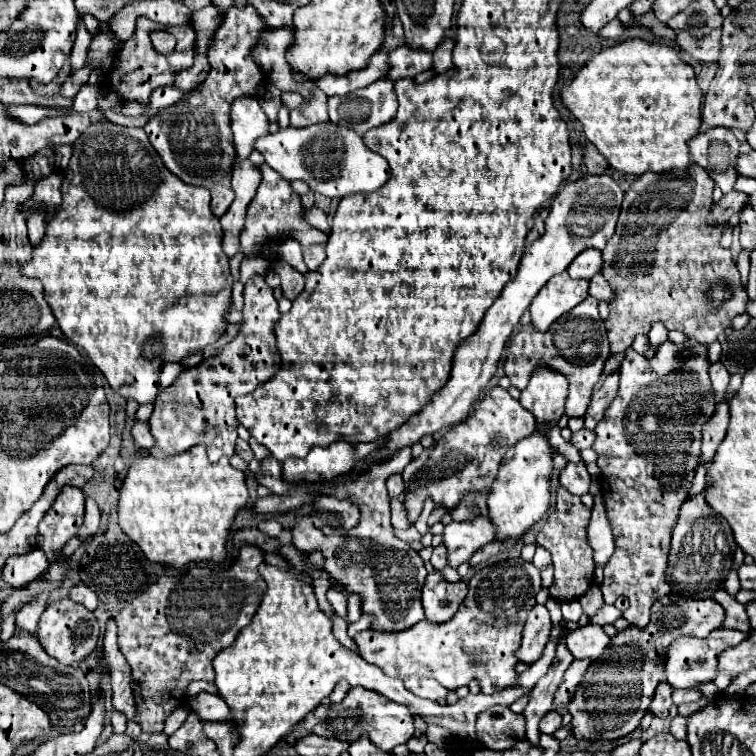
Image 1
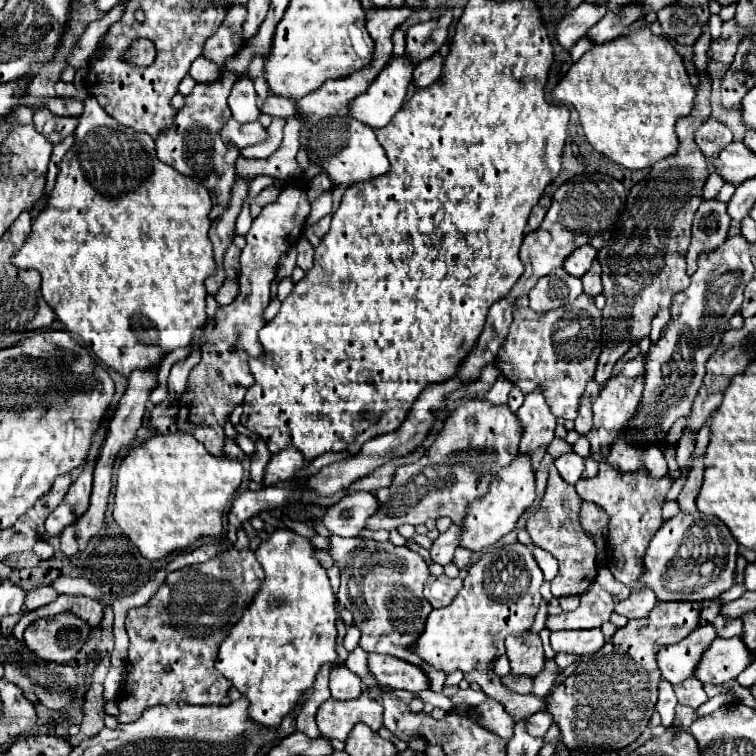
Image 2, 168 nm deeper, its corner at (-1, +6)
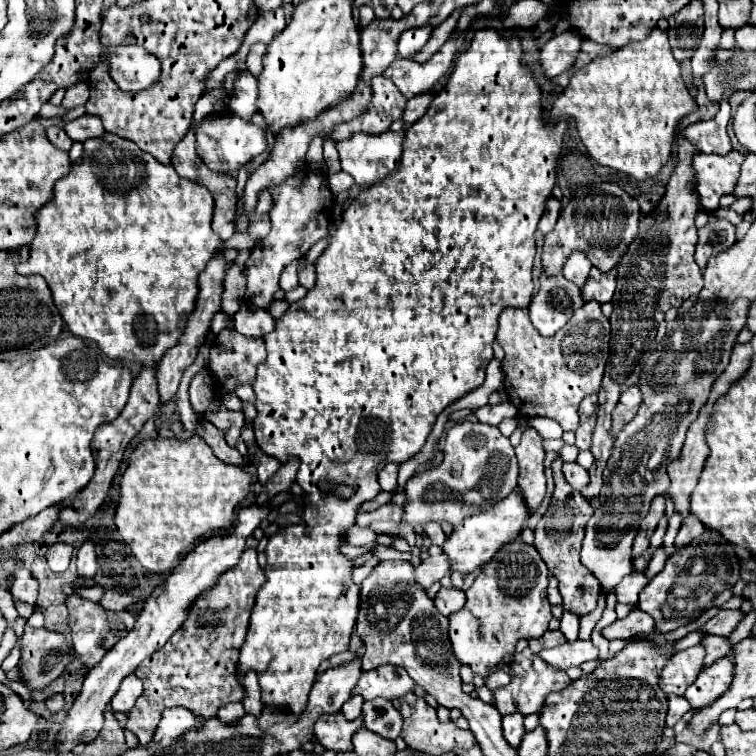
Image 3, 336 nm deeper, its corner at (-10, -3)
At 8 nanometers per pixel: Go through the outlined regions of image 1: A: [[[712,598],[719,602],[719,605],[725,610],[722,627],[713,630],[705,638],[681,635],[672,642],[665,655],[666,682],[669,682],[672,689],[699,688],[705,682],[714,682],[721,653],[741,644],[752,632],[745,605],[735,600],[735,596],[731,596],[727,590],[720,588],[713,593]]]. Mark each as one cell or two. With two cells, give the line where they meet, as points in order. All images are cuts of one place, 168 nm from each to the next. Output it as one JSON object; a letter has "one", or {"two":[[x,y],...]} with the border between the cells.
{"A":{"two":[[721,627],[739,629],[747,635]]}}

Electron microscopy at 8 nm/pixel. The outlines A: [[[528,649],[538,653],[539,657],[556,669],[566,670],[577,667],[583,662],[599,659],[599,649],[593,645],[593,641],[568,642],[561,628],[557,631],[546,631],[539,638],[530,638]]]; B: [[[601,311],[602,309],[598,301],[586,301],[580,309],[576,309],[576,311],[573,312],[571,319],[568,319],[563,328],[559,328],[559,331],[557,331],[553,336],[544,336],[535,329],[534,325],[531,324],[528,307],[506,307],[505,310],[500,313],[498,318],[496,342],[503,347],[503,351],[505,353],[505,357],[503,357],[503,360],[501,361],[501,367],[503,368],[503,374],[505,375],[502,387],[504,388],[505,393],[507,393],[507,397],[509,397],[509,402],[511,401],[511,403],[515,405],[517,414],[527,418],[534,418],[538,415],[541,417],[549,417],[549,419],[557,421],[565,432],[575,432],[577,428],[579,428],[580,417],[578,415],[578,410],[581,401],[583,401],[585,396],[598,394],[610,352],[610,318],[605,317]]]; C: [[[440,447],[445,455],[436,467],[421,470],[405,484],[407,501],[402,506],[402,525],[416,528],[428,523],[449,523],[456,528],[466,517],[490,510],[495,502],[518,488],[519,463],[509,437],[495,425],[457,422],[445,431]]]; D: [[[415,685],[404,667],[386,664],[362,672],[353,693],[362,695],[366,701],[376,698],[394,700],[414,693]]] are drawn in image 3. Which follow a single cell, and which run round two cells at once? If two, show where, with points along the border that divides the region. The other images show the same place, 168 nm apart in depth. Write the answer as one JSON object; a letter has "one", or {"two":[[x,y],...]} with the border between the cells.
{"A":{"two":[[567,643],[545,647],[539,653]]},"B":"one","C":"one","D":"one"}

